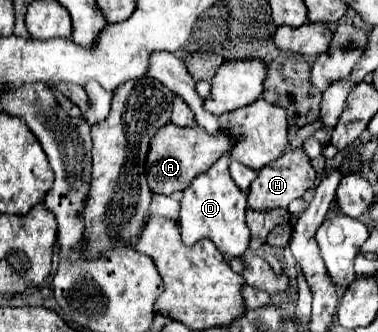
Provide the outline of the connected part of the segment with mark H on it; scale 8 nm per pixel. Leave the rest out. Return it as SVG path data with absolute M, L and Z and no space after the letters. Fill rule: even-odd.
M287 148L283 152L283 156L279 156L277 160L273 160L265 168L261 168L261 172L257 174L257 178L253 180L253 184L249 188L247 204L255 210L287 208L295 198L301 198L315 184L315 178L317 178L317 172L315 172L311 160L303 154L303 150Z

